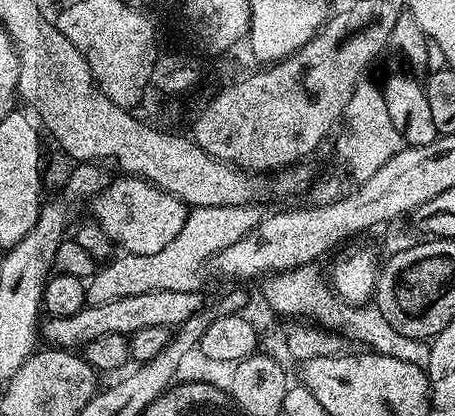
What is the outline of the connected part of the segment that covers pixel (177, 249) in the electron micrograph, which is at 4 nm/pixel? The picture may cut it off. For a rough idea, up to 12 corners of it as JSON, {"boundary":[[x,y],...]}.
{"boundary":[[193,206],[153,255],[121,254],[89,306],[195,290],[206,260],[255,224],[249,206]]}

